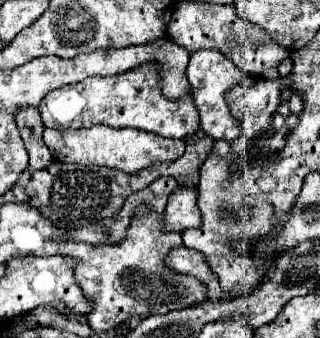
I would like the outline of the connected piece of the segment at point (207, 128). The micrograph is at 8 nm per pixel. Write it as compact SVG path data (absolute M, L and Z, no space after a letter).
M200 50L190 56L186 76L194 90L194 102L198 106L198 114L200 114L200 128L214 140L220 140L220 138L236 140L240 136L240 122L236 120L236 116L232 114L232 110L226 102L226 92L232 86L240 84L246 74L242 70L238 70L238 66L234 66L234 62L230 62L228 58L222 58L222 54L218 54L216 50Z

